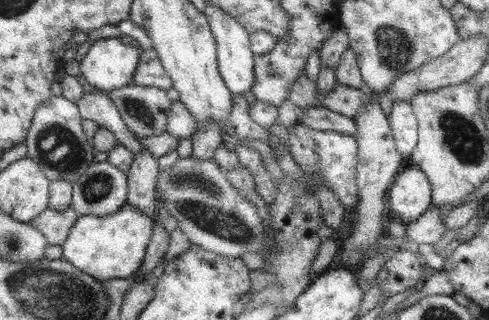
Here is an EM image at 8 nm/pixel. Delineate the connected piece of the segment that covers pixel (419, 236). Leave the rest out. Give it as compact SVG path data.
M429 207L424 215L420 215L415 221L409 222L406 225L404 241L413 243L436 243L443 232L446 230L443 227L445 215L440 218L434 207Z

